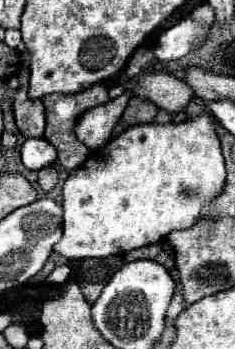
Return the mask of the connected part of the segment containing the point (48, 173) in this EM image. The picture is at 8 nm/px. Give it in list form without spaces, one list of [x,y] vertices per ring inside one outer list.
[[[45,166],[45,168],[39,170],[39,186],[41,186],[43,192],[53,190],[57,180],[59,180],[59,172],[53,166]]]

